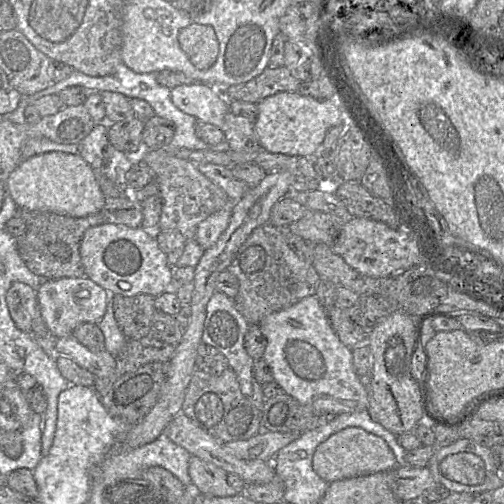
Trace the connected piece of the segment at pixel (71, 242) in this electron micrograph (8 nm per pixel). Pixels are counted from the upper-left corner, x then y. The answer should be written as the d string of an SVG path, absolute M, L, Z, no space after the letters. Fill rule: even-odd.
M17 207L17 217L22 218L26 224L24 233L15 237L18 253L29 270L42 280L84 277L85 268L80 257L80 245L84 233L91 227L107 222L102 210L75 218Z

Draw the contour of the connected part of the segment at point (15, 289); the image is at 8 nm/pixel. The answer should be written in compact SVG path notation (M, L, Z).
M14 282L6 293L6 303L17 328L30 332L34 318L40 315L37 291L27 284Z

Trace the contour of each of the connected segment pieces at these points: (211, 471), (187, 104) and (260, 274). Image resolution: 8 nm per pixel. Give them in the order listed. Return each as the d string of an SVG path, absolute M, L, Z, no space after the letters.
M192 456L188 473L197 493L216 497L230 497L239 492L227 482L227 472L199 457Z
M203 82L181 84L171 89L174 105L197 120L223 128L229 102L216 86Z
M267 223L255 228L235 254L229 269L239 281L239 291L234 302L239 312L250 324L260 324L268 315L287 309L301 299L315 295L320 276L310 262L300 258L286 242L287 227Z

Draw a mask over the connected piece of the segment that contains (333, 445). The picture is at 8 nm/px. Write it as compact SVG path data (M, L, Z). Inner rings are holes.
M357 427L340 430L319 444L313 454L312 464L316 474L328 483L397 467L396 458L388 444L382 438Z

